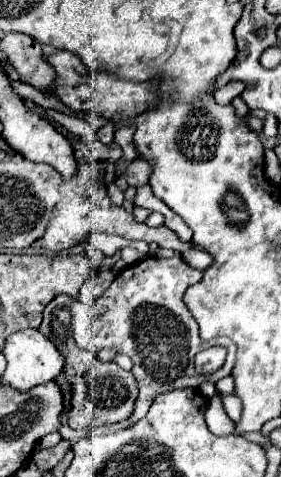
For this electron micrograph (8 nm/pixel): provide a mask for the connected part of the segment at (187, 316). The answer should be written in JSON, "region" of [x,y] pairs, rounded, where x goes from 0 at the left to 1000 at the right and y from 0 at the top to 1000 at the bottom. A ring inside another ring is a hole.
{"region":[[[520,539],[484,556],[448,560],[406,585],[406,593],[342,627],[335,644],[349,648],[349,669],[327,677],[342,698],[335,723],[349,732],[413,727],[427,740],[456,744],[477,757],[470,782],[491,803],[491,836],[477,849],[470,870],[456,874],[463,887],[491,887],[534,857],[541,841],[591,820],[655,816],[655,811],[705,811],[726,799],[776,799],[819,786],[840,748],[840,723],[826,711],[776,706],[754,715],[719,715],[705,702],[705,677],[669,652],[655,635],[655,610],[719,585],[719,568],[669,560],[648,539],[612,543],[562,543]],[[790,723],[811,732],[804,761],[776,774],[776,782],[705,782],[690,769],[698,740]]]}

